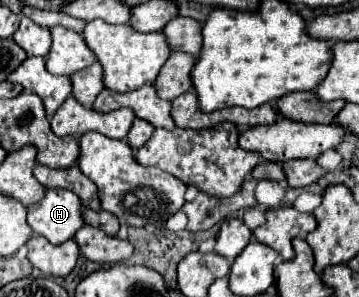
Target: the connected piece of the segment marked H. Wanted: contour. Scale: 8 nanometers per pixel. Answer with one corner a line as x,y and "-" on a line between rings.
67,189
45,191
45,197
37,205
27,207
27,223
35,235
45,237
53,245
61,245
63,241
73,239
73,235
85,225
85,221
81,217
81,203

